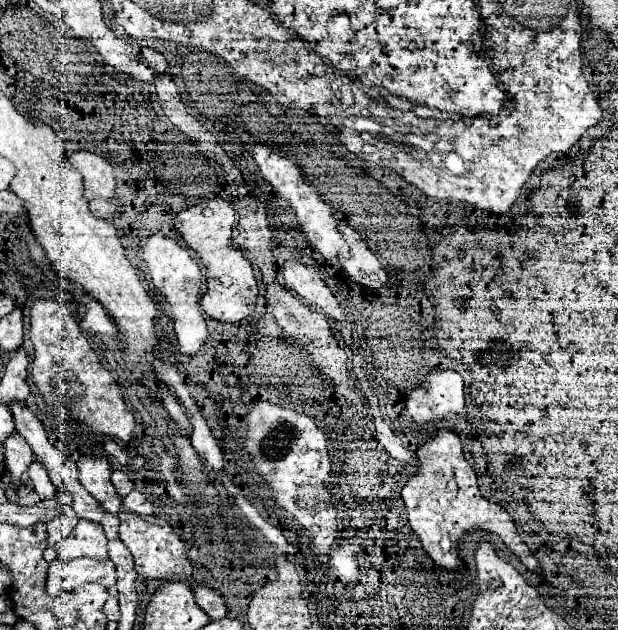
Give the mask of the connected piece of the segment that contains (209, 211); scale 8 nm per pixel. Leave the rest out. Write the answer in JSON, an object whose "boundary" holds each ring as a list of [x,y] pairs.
{"boundary":[[[207,200],[203,204],[181,210],[175,216],[175,228],[181,232],[187,246],[201,256],[207,268],[209,290],[201,298],[201,306],[215,320],[217,316],[223,316],[223,322],[227,324],[235,324],[247,318],[253,312],[259,296],[251,262],[243,256],[239,248],[233,246],[233,222],[235,222],[235,208],[225,200]]]}

